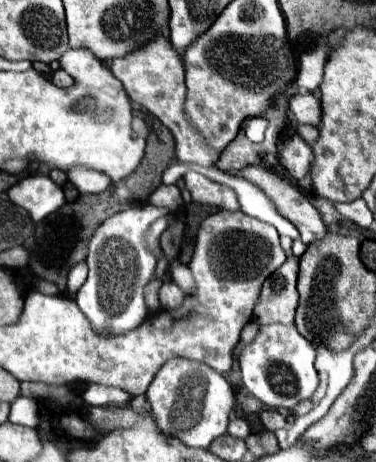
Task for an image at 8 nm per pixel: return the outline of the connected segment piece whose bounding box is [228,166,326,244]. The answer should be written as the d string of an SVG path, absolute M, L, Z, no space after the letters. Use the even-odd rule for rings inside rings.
M246 166L246 168L238 170L238 172L228 172L228 174L230 174L230 176L244 178L244 180L252 182L254 186L258 186L258 188L274 202L276 210L278 210L286 220L290 220L290 222L298 228L300 238L302 238L304 244L310 244L312 240L318 240L318 238L322 238L322 236L326 234L326 224L324 224L320 212L318 212L318 210L310 204L310 200L298 190L298 186L294 186L294 182L290 182L288 178L284 180L278 172L272 172L272 170L268 170L266 166Z

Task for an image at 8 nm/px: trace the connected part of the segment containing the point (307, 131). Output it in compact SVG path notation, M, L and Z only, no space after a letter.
M302 124L302 126L298 126L298 134L300 134L300 138L302 138L308 146L314 146L314 142L316 142L316 138L318 138L318 128L308 126L308 124Z

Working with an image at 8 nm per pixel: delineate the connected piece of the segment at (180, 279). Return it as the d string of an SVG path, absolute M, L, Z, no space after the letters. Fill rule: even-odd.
M174 260L172 266L170 266L170 272L172 272L172 280L182 288L182 292L184 292L186 296L190 296L190 294L194 292L196 282L192 280L192 274L190 274L188 266L182 266L178 260Z

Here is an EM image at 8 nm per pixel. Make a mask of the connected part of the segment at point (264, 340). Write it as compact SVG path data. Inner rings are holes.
M294 324L260 326L256 338L248 342L238 356L242 368L242 384L266 406L270 408L282 406L292 410L300 400L310 398L312 392L318 388L314 356L316 356L314 346L308 344L304 336L300 336Z

